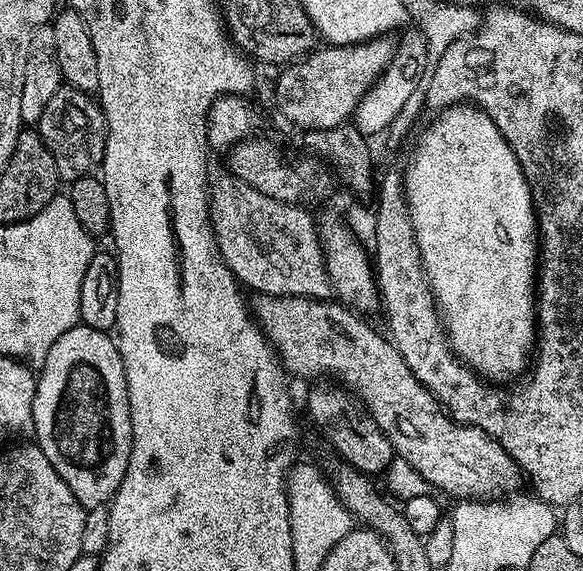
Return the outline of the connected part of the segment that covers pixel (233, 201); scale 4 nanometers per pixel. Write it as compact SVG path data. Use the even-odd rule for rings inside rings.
M225 174L221 181L214 183L211 188L211 199L209 201L209 220L213 224L213 233L217 239L217 245L221 251L221 257L227 262L229 269L246 289L254 288L254 293L263 296L306 296L309 300L323 300L330 295L329 275L325 269L325 255L321 249L321 237L319 235L318 221L313 221L313 216L309 212L304 212L304 207L296 204L284 204L275 198L267 198L267 194L259 194L255 186L247 186L239 177L232 174Z

